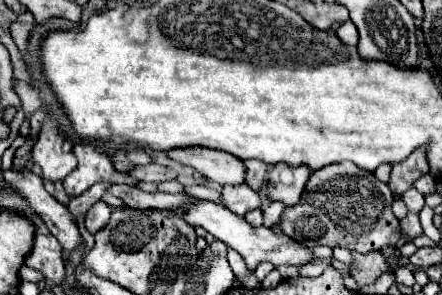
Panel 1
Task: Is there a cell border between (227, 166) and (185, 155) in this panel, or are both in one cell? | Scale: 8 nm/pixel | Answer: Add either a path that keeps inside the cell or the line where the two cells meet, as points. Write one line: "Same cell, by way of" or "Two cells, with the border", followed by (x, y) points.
Same cell, by way of (206, 162)

